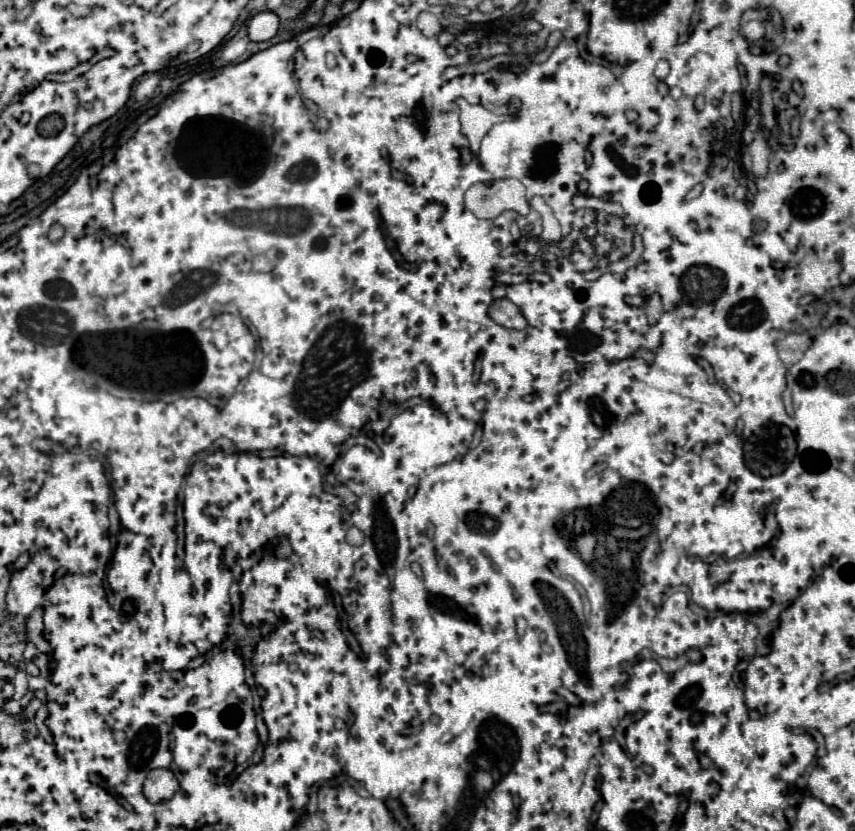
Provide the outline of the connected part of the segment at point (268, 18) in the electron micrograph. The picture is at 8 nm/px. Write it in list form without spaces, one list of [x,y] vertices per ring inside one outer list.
[[[269,10],[253,16],[249,20],[249,26],[247,26],[249,40],[253,40],[253,42],[271,40],[277,34],[277,30],[279,30],[279,18],[277,18],[277,14],[273,14]]]

